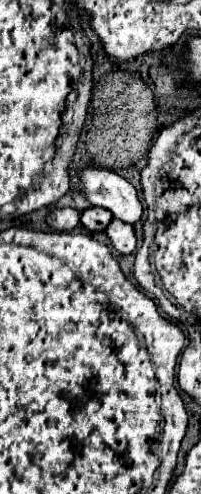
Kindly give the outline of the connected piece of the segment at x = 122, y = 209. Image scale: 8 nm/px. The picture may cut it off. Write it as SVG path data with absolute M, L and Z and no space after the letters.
M75 169L83 185L87 201L95 207L103 207L113 213L113 217L125 223L137 223L143 215L141 201L135 187L109 169Z

